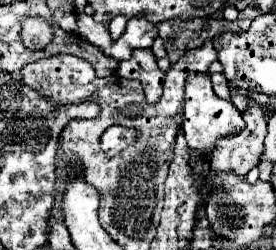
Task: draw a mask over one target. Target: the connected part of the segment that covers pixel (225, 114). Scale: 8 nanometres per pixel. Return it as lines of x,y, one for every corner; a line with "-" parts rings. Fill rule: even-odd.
188,74
186,78
186,104
184,104
184,120
182,120
182,130
184,130
184,138
192,150
192,162
196,156
204,156
210,158
210,150
214,148
216,138
226,136
226,134
236,134
238,130
242,130
244,126
244,118
238,112
238,108
230,102
220,100
214,90
212,90
212,82
208,74

